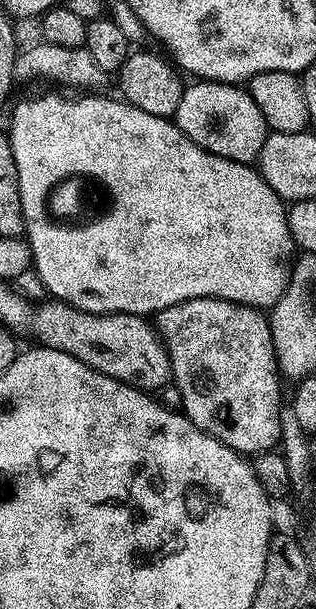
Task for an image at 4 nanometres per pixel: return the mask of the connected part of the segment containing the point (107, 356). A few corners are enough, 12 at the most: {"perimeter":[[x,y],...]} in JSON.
{"perimeter":[[48,302],[40,346],[146,393],[170,382],[148,318]]}

